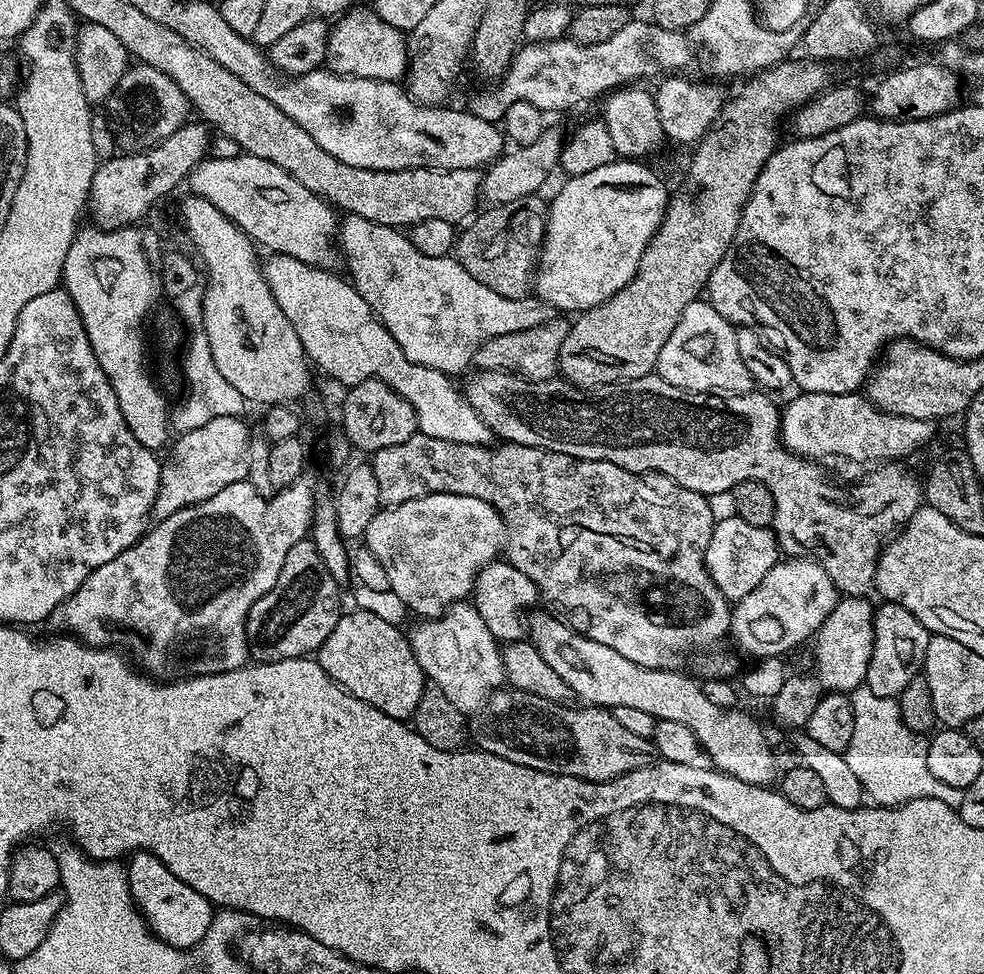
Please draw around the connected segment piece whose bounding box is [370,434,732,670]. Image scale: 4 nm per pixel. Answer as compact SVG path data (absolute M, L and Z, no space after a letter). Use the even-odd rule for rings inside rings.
M419 434L406 438L406 442L400 443L399 446L386 446L371 453L370 463L374 470L374 479L378 482L380 503L390 508L402 502L417 500L419 496L429 496L432 492L462 494L470 498L482 498L482 502L490 502L504 523L502 552L508 563L522 570L522 574L526 574L526 578L534 582L537 593L543 599L545 596L557 608L555 609L557 613L564 612L560 613L564 623L569 624L578 635L590 638L594 642L602 642L602 646L610 646L610 650L618 650L622 658L630 658L630 662L638 666L675 669L676 659L683 652L688 652L699 644L712 644L715 640L729 635L732 627L730 601L718 590L718 586L710 578L708 567L704 564L704 555L706 548L710 546L714 523L709 497L703 496L701 492L686 490L686 486L674 482L668 476L663 476L661 472L631 472L622 466L614 466L614 462L579 460L561 452L548 452L545 448L531 448L525 444L507 442L500 442L495 446L463 444Z

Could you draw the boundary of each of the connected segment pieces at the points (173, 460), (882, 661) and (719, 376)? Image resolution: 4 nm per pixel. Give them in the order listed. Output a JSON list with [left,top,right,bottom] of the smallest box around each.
[[152,416,250,518],[864,602,930,698],[656,299,753,394]]

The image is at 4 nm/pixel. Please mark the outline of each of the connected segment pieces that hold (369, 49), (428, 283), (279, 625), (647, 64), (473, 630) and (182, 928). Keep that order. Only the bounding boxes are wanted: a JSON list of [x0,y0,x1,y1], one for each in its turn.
[[326,6,410,82],[338,215,554,374],[246,539,342,662],[470,19,692,122],[410,602,506,714],[127,852,214,950]]

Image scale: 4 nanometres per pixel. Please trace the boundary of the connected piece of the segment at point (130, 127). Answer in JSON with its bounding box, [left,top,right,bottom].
[106,63,190,151]

